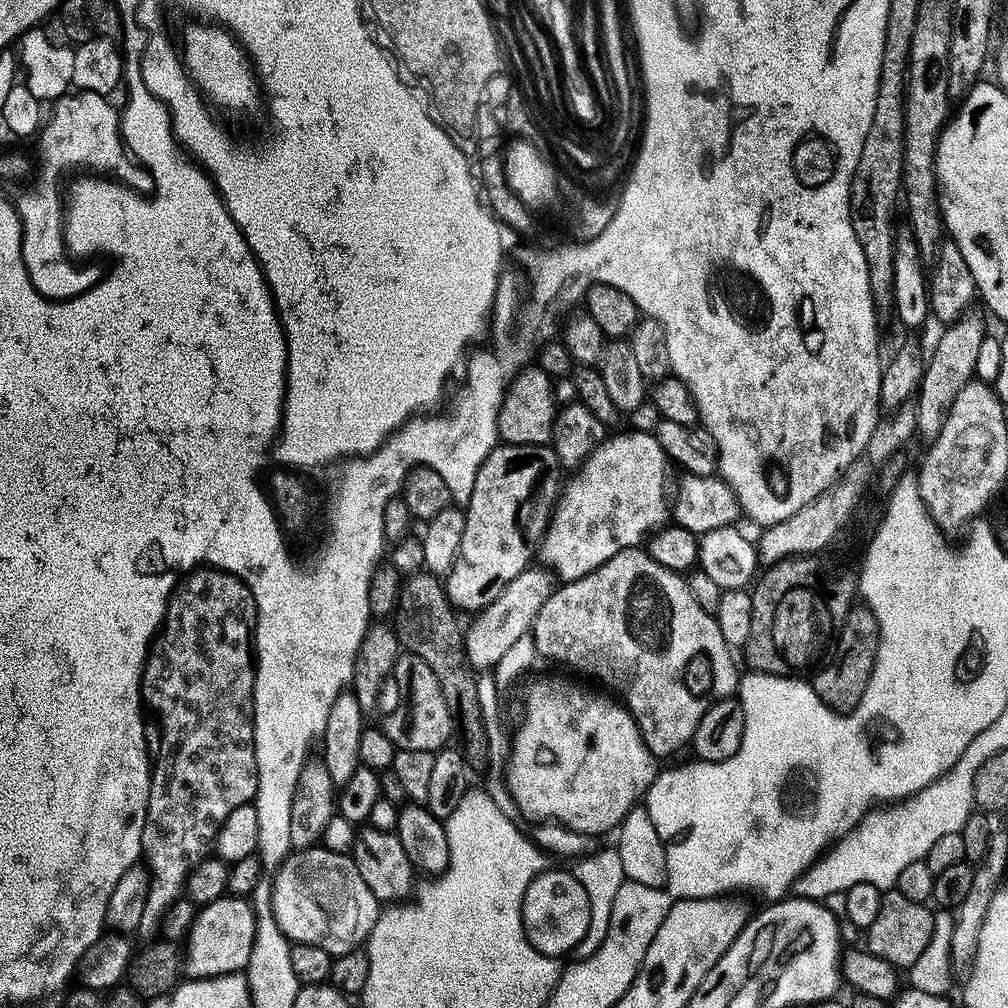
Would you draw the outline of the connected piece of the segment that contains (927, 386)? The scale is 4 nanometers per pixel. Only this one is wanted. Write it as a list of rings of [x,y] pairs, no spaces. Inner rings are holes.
[[[978,310],[969,312],[963,319],[944,330],[945,333],[936,346],[932,360],[930,358],[925,367],[924,378],[916,400],[916,403],[918,402],[916,428],[919,438],[926,446],[932,445],[941,436],[949,409],[957,400],[958,394],[975,379],[980,350],[988,335],[986,322],[978,312]]]

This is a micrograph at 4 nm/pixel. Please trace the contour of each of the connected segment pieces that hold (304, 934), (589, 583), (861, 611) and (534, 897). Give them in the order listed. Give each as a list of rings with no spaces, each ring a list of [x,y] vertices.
[[[317,846],[307,848],[305,852],[296,852],[276,873],[274,886],[274,918],[278,918],[278,926],[293,944],[313,944],[322,946],[334,958],[348,956],[361,946],[367,945],[374,926],[380,923],[382,905],[370,894],[370,886],[358,874],[358,866],[351,855],[343,852],[332,852],[329,848]]]
[[[627,548],[594,574],[559,587],[538,614],[534,633],[537,650],[544,660],[568,663],[574,671],[593,676],[617,692],[615,695],[635,718],[646,746],[660,762],[693,743],[695,732],[710,707],[706,697],[688,689],[688,672],[708,672],[708,692],[713,701],[735,697],[740,690],[742,672],[736,669],[734,650],[722,638],[716,617],[706,614],[695,601],[681,573],[658,566],[640,548]]]
[[[853,607],[848,621],[839,633],[838,644],[839,640],[840,661],[830,665],[829,668],[821,667],[815,673],[817,676],[816,680],[814,679],[814,687],[826,707],[833,708],[835,712],[841,714],[852,714],[855,713],[856,707],[862,702],[870,686],[870,678],[876,669],[876,659],[880,649],[880,627],[878,618],[872,613],[871,608]]]
[[[545,871],[543,876],[539,876],[526,894],[524,931],[528,933],[528,941],[543,956],[564,958],[567,952],[574,951],[587,938],[588,931],[592,928],[593,897],[571,871],[552,871]]]

